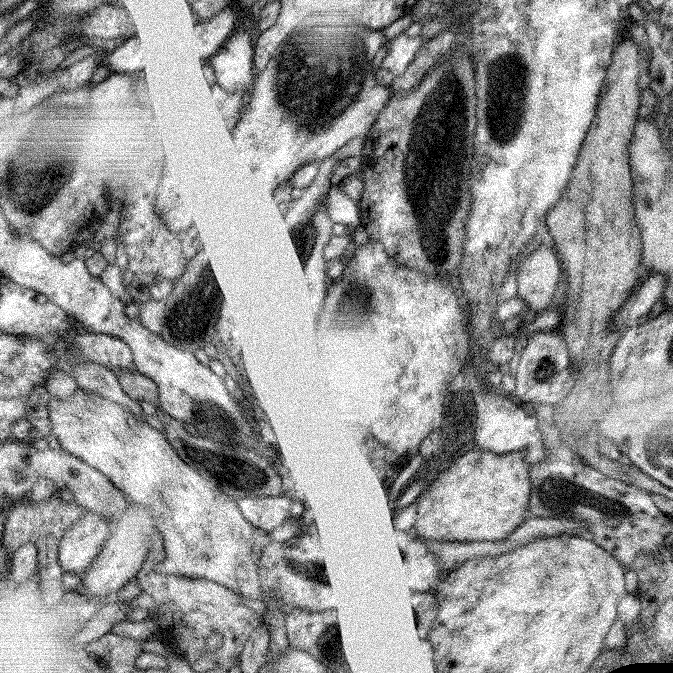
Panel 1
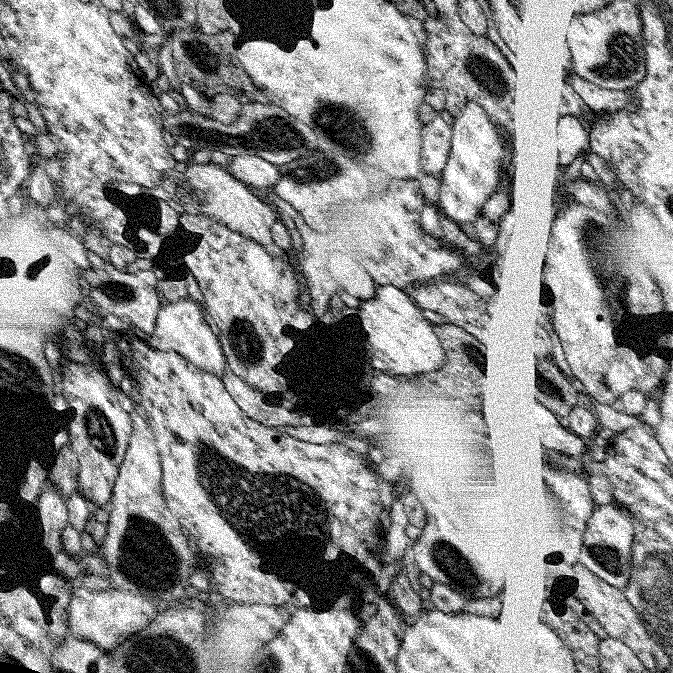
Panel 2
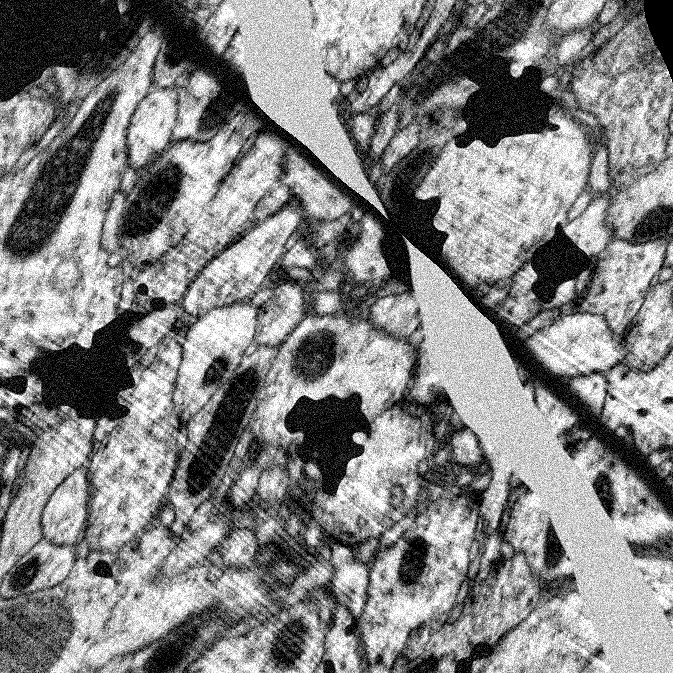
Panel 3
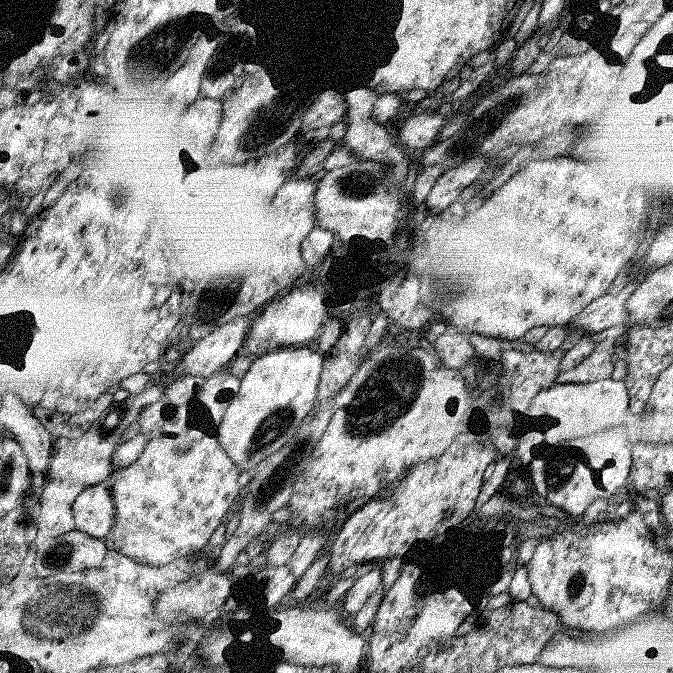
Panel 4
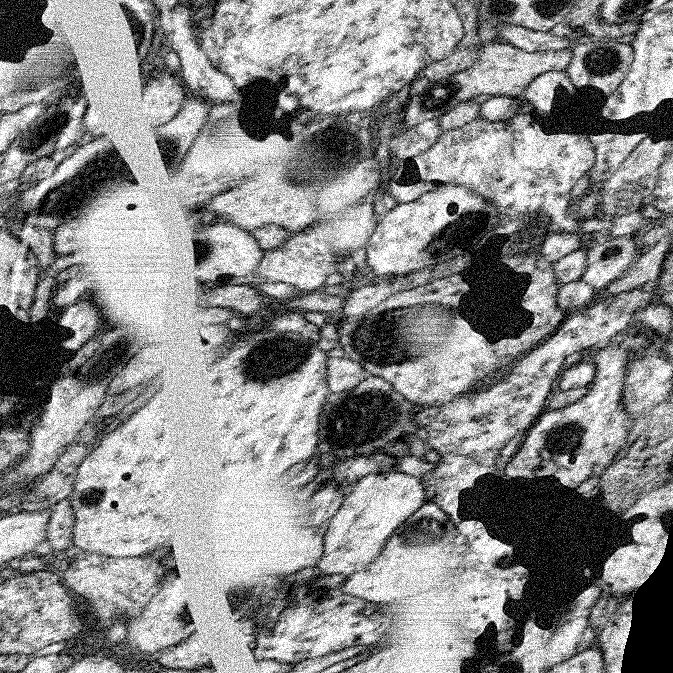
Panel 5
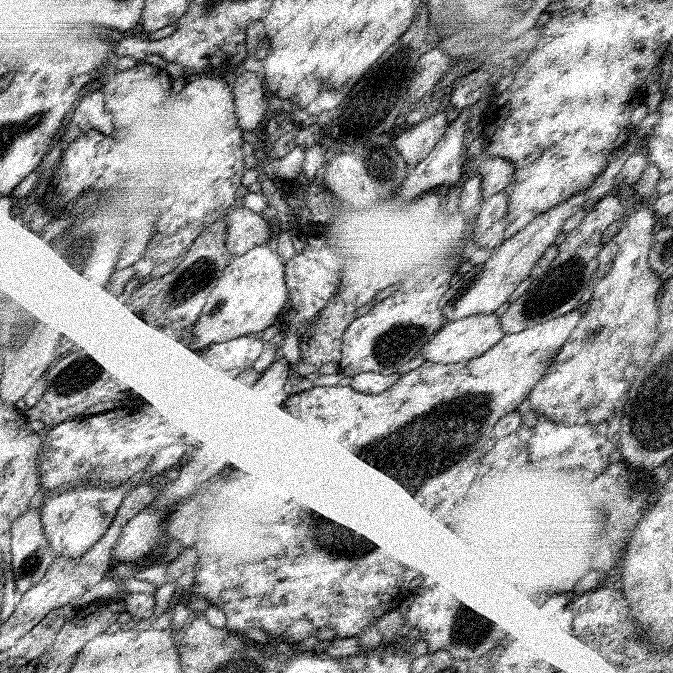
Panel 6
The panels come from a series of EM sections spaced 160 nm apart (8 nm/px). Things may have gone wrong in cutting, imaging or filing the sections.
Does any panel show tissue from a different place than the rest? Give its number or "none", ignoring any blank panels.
1

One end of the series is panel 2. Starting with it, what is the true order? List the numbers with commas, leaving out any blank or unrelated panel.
2, 6, 3, 4, 5

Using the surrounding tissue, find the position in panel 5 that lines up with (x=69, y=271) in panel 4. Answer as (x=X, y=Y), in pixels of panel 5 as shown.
(x=303, y=8)

